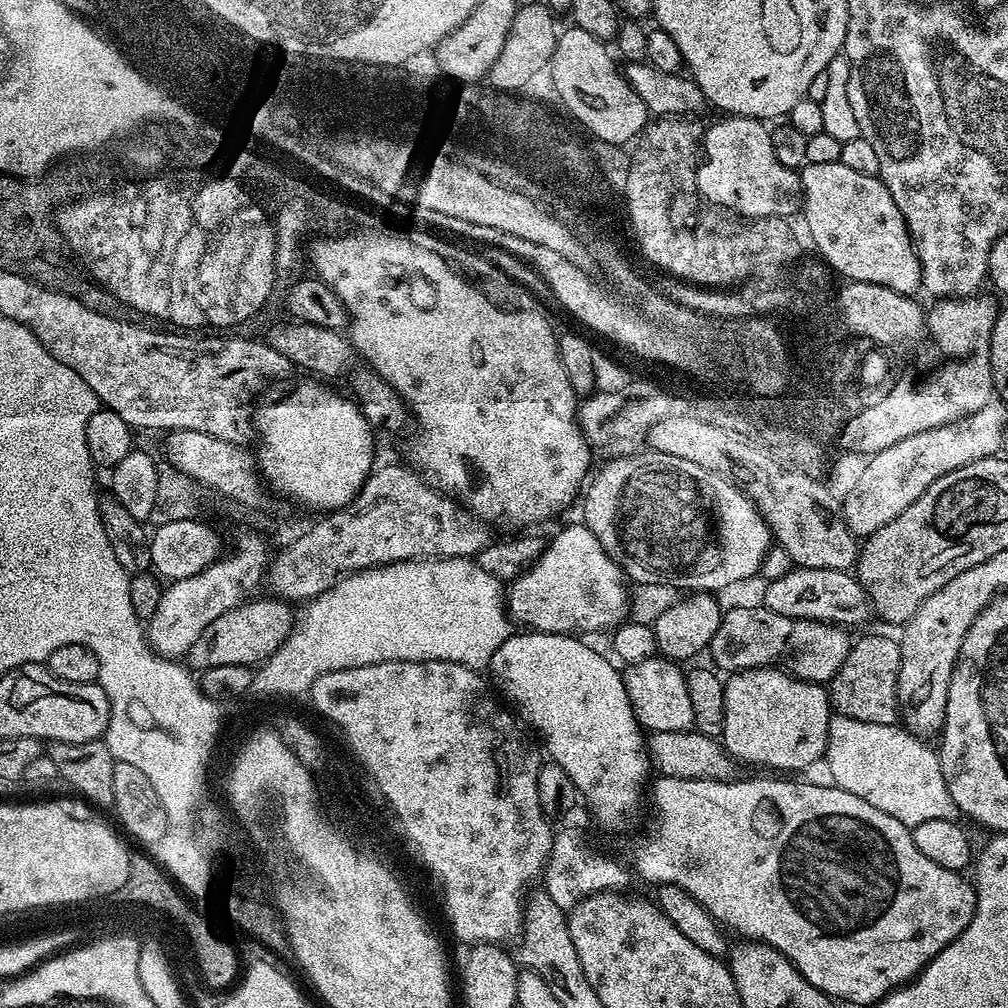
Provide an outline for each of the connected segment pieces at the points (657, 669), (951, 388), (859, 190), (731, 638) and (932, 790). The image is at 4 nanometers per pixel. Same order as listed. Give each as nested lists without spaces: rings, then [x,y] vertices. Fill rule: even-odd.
[[[654,655],[637,664],[627,665],[623,673],[624,685],[632,708],[636,711],[636,718],[649,733],[683,732],[695,725],[688,677],[685,669],[680,668],[683,667],[679,663]]]
[[[982,297],[944,298],[933,303],[936,305],[926,314],[926,330],[941,356],[950,361],[923,377],[918,394],[915,391],[892,393],[892,396],[882,398],[863,416],[852,421],[845,437],[849,447],[871,451],[887,444],[900,443],[911,435],[969,416],[993,401],[992,394],[995,394],[996,387],[992,366],[992,336],[1000,308]]]
[[[839,162],[807,163],[799,173],[800,186],[804,189],[802,217],[824,264],[833,273],[841,272],[848,282],[876,284],[907,297],[921,291],[921,266],[912,235],[879,176],[858,174]]]
[[[763,606],[757,608],[732,608],[723,613],[720,628],[716,631],[710,645],[710,653],[716,659],[717,669],[725,668],[725,673],[735,674],[746,668],[766,668],[775,666],[785,672],[791,672],[799,680],[808,680],[812,684],[831,682],[836,672],[846,662],[850,639],[843,627],[825,624],[823,620],[799,620],[786,614],[774,614],[774,610]]]
[[[833,715],[828,721],[828,751],[826,753],[826,761],[828,760],[828,772],[832,775],[831,783],[837,788],[846,790],[850,794],[858,794],[858,798],[866,798],[866,802],[870,802],[870,806],[878,806],[878,810],[882,810],[886,814],[890,814],[890,818],[898,818],[898,822],[905,824],[910,830],[919,826],[924,822],[934,822],[935,820],[950,820],[957,815],[958,809],[950,796],[948,784],[944,781],[942,774],[942,766],[940,765],[940,757],[935,747],[930,748],[921,737],[912,735],[907,728],[899,723],[888,725],[876,725],[872,722],[855,721],[854,718],[848,718],[839,715]]]

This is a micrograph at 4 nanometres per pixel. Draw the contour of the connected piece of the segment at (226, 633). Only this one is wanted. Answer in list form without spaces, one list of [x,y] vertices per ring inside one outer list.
[[[272,600],[241,603],[216,619],[196,643],[192,658],[201,668],[207,669],[230,666],[254,668],[264,664],[281,647],[294,623],[294,614],[286,606],[288,604]]]

